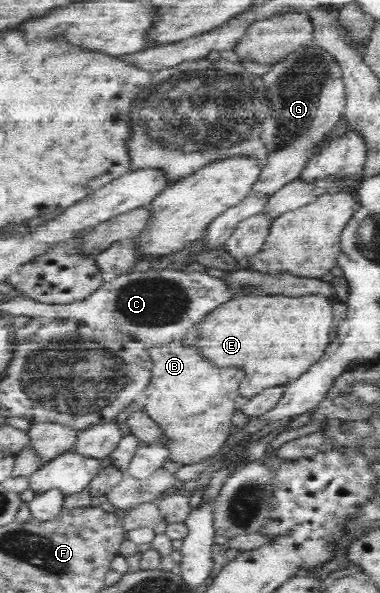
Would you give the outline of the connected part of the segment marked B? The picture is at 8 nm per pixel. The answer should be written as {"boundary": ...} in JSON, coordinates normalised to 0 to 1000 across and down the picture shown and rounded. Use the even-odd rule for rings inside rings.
{"boundary":[[[450,577],[421,583],[389,583],[395,604],[403,607],[400,637],[368,676],[379,691],[418,715],[426,734],[405,747],[424,749],[445,759],[445,777],[497,784],[518,781],[574,764],[603,740],[608,703],[632,686],[629,642],[645,636],[634,622],[571,622],[539,612],[511,583],[482,583],[471,577]]]}

